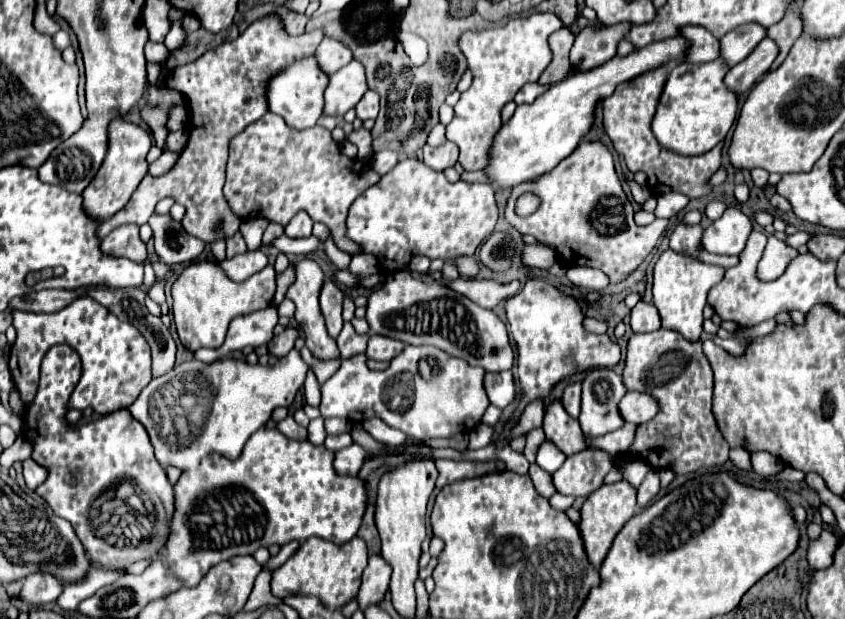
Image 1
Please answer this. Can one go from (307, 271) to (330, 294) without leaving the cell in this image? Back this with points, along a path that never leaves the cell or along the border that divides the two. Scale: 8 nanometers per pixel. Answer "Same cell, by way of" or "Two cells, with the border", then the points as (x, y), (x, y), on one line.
Two cells, with the border (326, 279), (323, 288), (320, 292), (320, 306), (326, 321), (326, 328), (328, 334), (334, 340), (336, 340)

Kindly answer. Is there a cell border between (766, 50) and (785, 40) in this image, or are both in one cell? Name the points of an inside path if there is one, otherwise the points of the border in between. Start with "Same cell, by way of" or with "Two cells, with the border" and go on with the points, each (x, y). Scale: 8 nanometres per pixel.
Two cells, with the border (768, 36), (771, 39), (773, 39), (775, 43), (777, 43), (780, 49), (779, 56), (772, 63), (769, 72)

